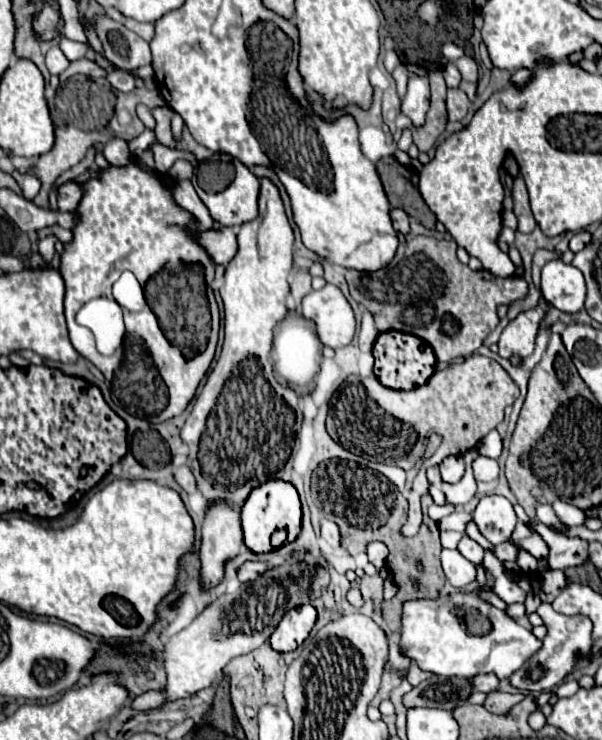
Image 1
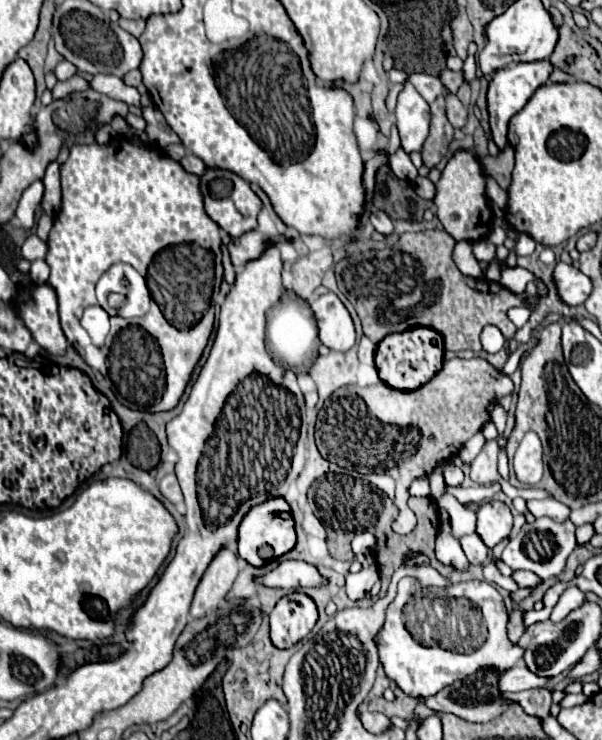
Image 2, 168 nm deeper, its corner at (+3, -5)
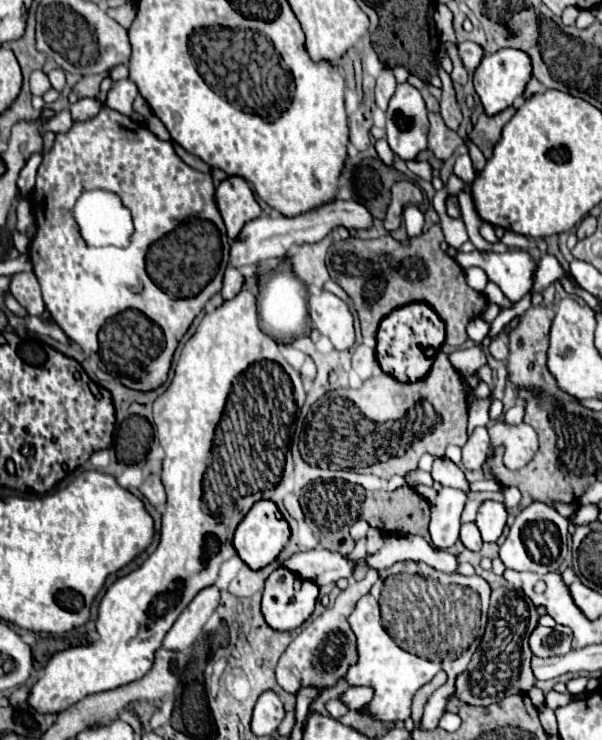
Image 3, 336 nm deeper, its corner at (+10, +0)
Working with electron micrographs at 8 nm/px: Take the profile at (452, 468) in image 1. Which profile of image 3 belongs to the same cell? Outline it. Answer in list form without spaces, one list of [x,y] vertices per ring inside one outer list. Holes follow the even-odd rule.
[[[437,458],[431,470],[431,476],[435,482],[439,482],[441,486],[451,486],[451,488],[459,488],[459,490],[469,490],[469,484],[463,476],[463,470],[459,466],[455,466],[451,460],[447,458]]]

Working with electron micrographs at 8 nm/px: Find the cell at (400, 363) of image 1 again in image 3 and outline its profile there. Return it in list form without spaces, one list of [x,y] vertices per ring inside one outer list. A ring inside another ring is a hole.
[[[415,302],[409,306],[401,306],[383,318],[377,332],[377,362],[381,370],[399,382],[417,382],[427,376],[435,354],[445,342],[445,326],[433,308]]]

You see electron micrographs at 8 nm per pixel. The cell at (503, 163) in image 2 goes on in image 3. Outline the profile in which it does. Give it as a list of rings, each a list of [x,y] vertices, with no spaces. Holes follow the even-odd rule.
[[[507,108],[503,110],[501,114],[489,118],[487,114],[481,114],[473,132],[469,134],[469,140],[485,154],[485,158],[491,158],[493,156],[493,148],[495,144],[501,140],[501,132],[503,132],[503,126],[509,122],[509,118],[515,114],[515,108]]]

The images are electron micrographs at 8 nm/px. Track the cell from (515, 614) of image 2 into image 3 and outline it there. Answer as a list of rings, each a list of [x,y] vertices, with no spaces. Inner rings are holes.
[[[497,588],[491,594],[491,608],[489,608],[489,624],[485,636],[473,654],[467,670],[457,676],[455,680],[455,698],[469,706],[491,706],[501,702],[505,696],[523,694],[533,684],[533,672],[529,668],[531,650],[527,638],[537,626],[539,614],[521,590],[515,588]]]

